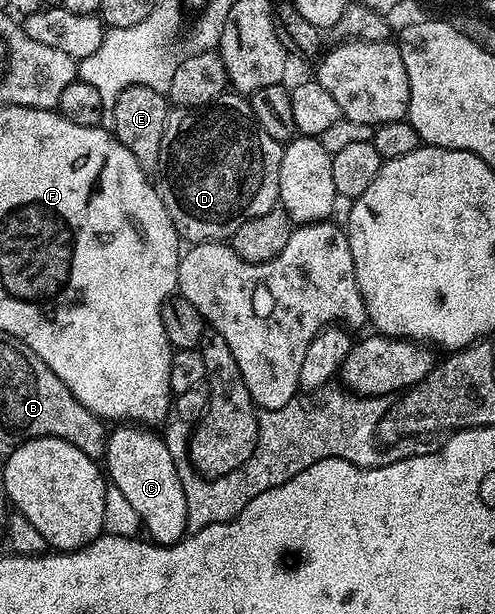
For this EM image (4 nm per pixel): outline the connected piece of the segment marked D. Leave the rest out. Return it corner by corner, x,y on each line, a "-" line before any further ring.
226,91
214,101
193,109
171,108
164,139
160,139
158,164
162,178
157,178
156,188
179,238
186,243
225,242
240,223
272,211
279,204
282,151
280,142
256,123
249,100
237,92

